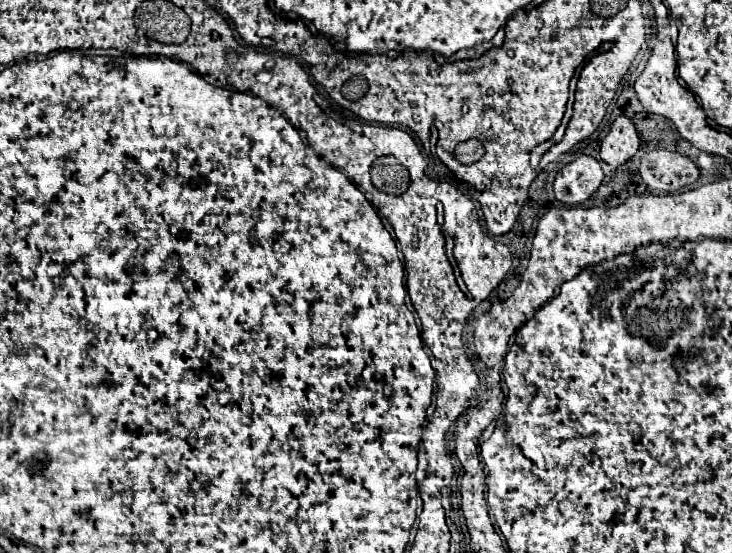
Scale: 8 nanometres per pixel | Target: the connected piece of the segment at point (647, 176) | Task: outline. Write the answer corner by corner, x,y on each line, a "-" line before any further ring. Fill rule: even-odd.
651,151
641,157
641,179
655,191
675,193
699,179
699,167
685,155
675,151

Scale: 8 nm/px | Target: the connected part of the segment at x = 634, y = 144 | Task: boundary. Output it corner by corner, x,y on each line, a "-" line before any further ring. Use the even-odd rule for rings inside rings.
617,117
611,125
611,131
601,141
601,159
611,167
627,163
639,149
639,135
635,125
627,117

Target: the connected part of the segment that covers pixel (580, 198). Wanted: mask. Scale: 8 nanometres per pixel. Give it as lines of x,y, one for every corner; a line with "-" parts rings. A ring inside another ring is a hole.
581,155
557,173
553,185
555,197
563,205
579,205
597,191
601,181
601,163
591,155

